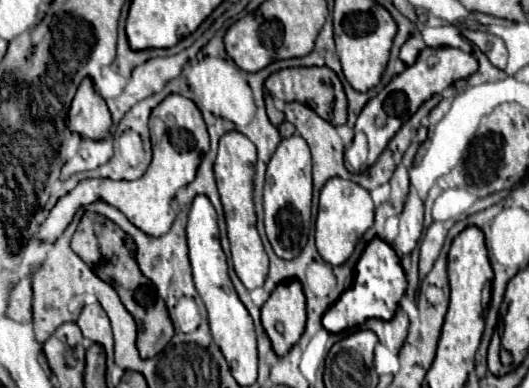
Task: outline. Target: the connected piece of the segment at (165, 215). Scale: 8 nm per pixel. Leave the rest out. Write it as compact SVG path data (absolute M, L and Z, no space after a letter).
M169 95L165 97L155 109L153 117L159 117L165 123L165 135L163 139L153 137L153 161L145 175L137 181L113 181L113 179L83 179L73 191L69 191L65 197L61 197L55 207L51 209L49 217L43 221L37 239L45 243L55 243L61 233L71 223L75 211L81 205L95 203L99 199L107 201L109 205L117 207L137 229L151 237L161 237L171 229L171 223L175 219L175 209L171 209L171 203L175 199L177 189L189 185L195 179L197 167L201 163L201 157L209 149L209 133L205 127L205 121L197 109L197 105L183 97L183 95Z

